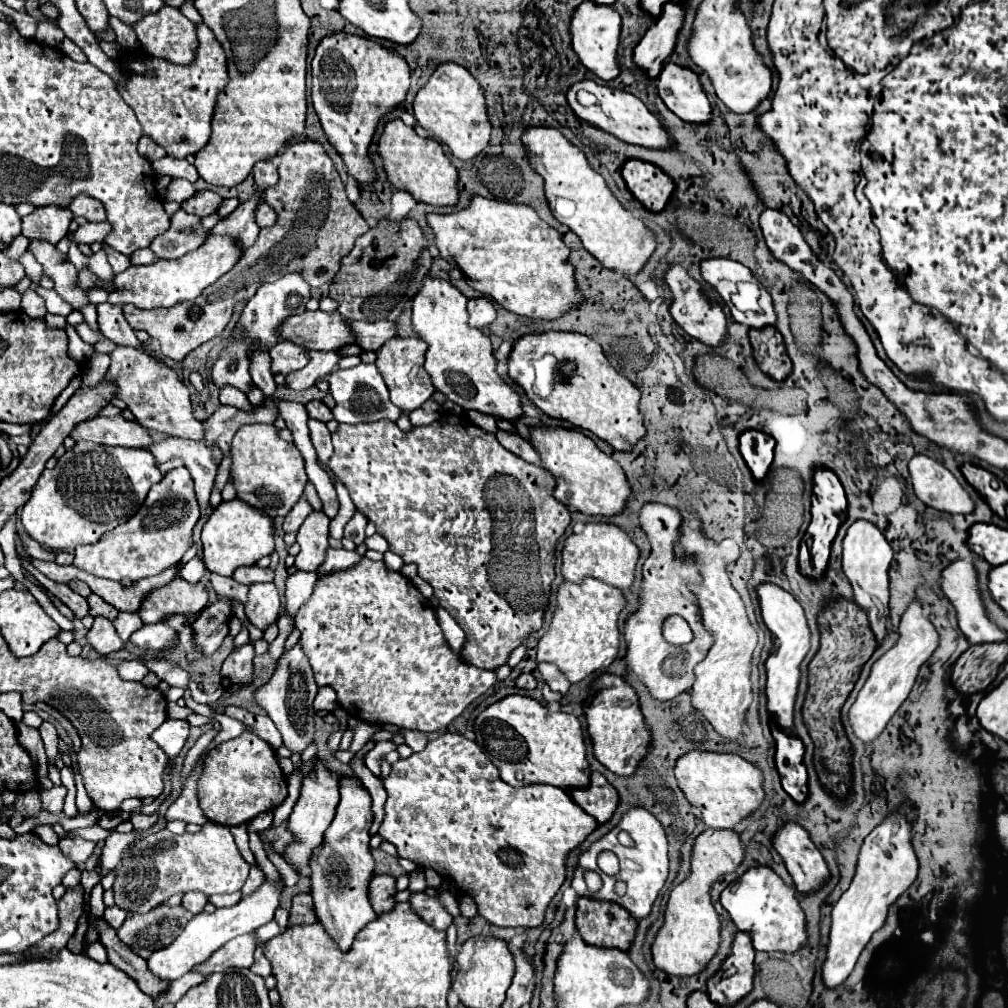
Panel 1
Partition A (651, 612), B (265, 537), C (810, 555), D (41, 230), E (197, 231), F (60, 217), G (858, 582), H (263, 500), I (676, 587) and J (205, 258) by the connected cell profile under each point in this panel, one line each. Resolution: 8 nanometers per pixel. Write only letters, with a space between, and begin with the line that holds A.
A I
B
C
D F
E
G
H
J

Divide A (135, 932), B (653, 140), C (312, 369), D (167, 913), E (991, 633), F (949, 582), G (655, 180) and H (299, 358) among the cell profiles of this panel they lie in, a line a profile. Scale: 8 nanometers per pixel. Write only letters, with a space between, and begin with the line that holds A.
A D
B
C
E F
G
H

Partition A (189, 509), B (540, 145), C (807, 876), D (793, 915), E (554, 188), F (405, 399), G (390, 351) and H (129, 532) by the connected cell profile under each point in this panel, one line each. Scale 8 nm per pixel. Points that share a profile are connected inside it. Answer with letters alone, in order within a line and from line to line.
A H
B E
C
D
F G

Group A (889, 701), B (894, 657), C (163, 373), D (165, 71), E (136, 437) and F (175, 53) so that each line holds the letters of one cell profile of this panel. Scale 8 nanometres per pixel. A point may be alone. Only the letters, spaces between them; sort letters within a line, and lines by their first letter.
A B
C
D
E
F

